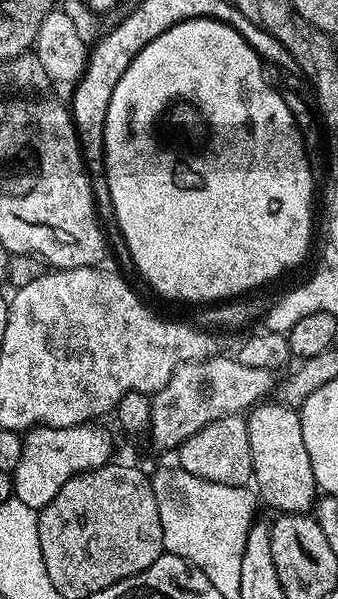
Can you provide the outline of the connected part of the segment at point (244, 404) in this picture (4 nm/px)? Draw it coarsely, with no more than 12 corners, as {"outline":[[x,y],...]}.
{"outline":[[218,355],[182,363],[171,387],[173,451],[258,404],[276,372]]}

